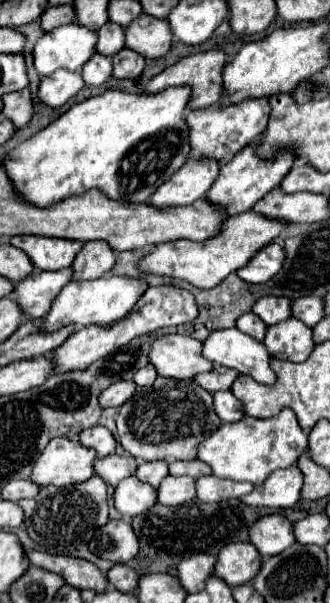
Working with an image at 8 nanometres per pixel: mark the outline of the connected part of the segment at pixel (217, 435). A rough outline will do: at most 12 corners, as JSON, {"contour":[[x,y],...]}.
{"contour":[[295,413],[221,425],[197,445],[217,477],[259,485],[295,465]]}

